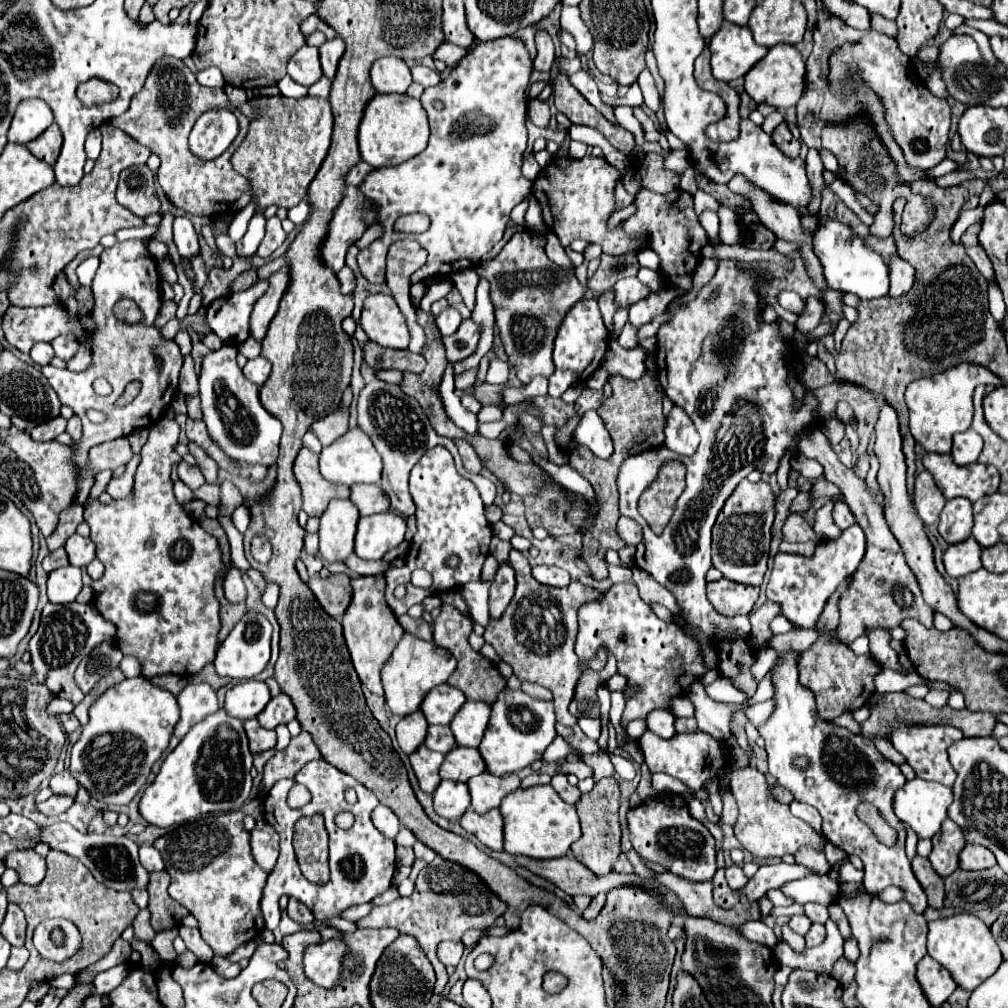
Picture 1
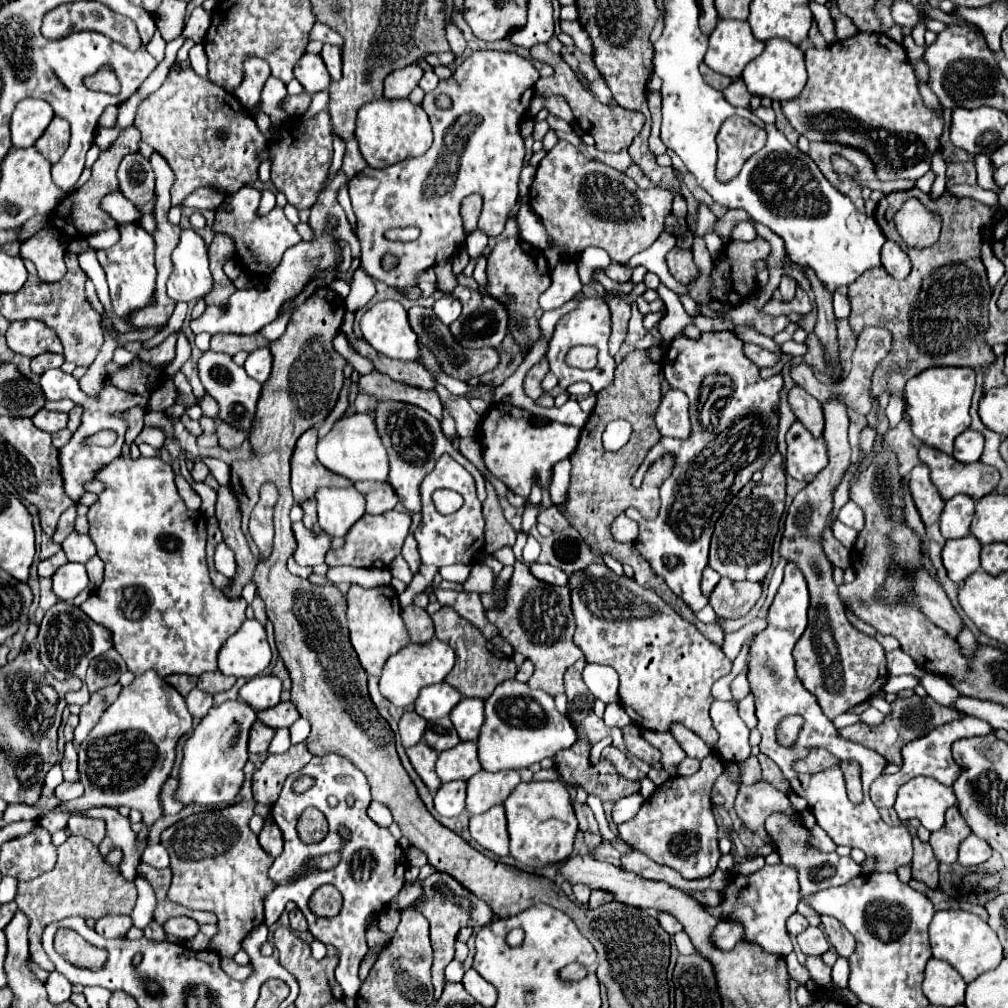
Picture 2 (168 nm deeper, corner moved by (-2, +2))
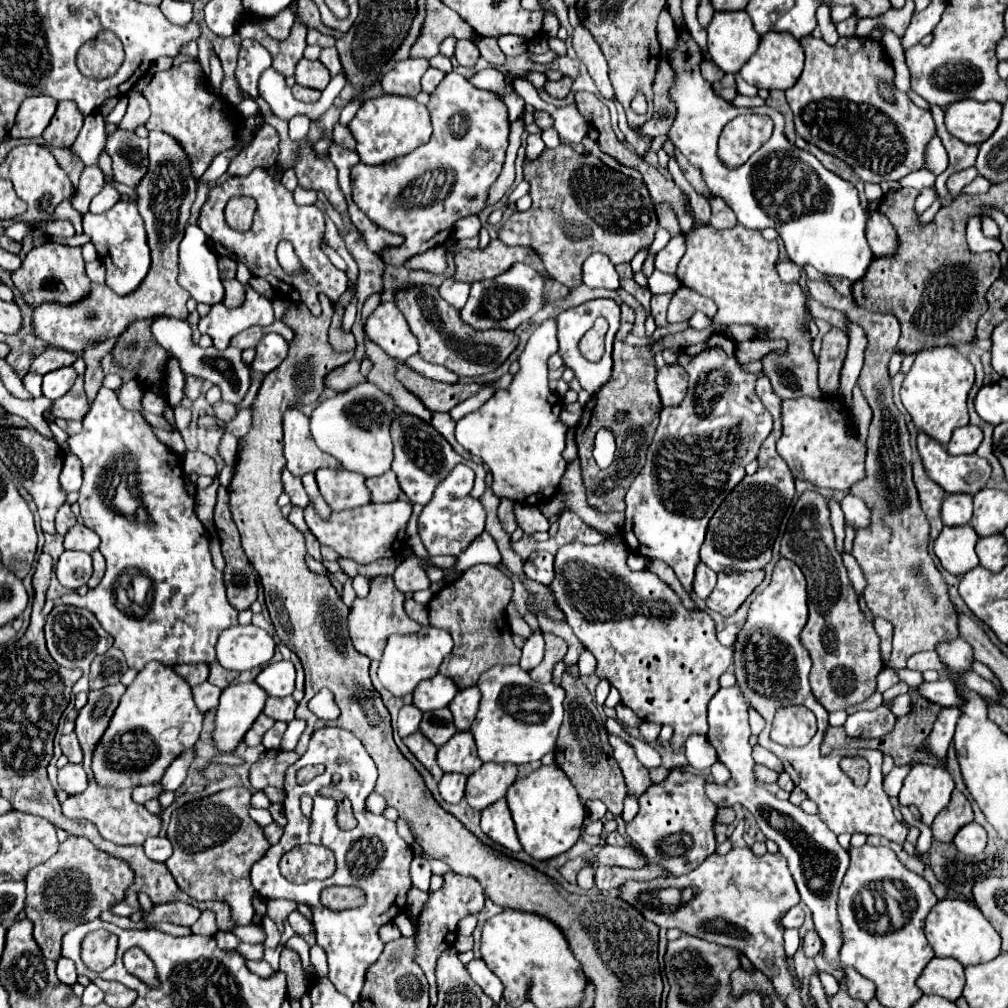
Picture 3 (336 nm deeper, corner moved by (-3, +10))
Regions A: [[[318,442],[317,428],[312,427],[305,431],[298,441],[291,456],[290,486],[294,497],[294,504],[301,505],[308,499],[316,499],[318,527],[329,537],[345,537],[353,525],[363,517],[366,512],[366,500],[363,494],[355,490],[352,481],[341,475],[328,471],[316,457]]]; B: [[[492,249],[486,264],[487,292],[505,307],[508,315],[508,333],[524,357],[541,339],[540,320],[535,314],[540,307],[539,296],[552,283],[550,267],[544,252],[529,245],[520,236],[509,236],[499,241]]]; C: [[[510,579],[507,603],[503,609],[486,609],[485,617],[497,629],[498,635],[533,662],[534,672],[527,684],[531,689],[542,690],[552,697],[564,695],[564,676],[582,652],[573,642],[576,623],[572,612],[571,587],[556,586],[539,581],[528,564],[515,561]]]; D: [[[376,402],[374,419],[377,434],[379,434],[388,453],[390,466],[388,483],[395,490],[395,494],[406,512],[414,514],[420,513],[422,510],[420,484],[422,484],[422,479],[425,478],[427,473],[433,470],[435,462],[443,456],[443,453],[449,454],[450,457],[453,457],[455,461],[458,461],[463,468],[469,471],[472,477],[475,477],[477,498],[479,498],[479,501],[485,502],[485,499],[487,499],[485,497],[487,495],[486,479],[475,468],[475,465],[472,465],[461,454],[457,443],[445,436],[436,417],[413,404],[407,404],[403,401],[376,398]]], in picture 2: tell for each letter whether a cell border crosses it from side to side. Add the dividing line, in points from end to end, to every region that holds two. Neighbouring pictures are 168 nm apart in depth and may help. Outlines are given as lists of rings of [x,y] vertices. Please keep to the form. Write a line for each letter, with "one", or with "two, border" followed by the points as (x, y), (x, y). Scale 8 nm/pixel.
A: two, border (352, 486), (321, 487), (316, 491), (314, 497)
B: one
C: one
D: one

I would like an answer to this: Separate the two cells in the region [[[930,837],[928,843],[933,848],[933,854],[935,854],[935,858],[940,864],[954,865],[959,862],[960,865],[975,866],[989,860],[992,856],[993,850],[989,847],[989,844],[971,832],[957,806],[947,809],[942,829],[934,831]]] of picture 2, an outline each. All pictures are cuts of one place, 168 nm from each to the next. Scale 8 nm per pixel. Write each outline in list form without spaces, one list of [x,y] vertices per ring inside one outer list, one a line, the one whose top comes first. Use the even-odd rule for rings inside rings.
[[[957,806],[947,809],[944,825],[939,831],[931,833],[929,845],[938,863],[954,865],[958,862],[958,850],[966,837],[971,835],[971,829],[963,820]]]
[[[972,832],[966,837],[958,850],[958,862],[964,866],[980,865],[992,856],[993,850],[984,839]]]

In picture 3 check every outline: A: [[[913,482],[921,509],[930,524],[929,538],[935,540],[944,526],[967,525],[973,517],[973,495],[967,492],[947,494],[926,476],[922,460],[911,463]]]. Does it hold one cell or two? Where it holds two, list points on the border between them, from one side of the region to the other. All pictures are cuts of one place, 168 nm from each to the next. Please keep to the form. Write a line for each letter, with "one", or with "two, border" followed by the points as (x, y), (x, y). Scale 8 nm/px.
A: two, border (946, 495), (940, 506), (940, 518), (945, 525)

